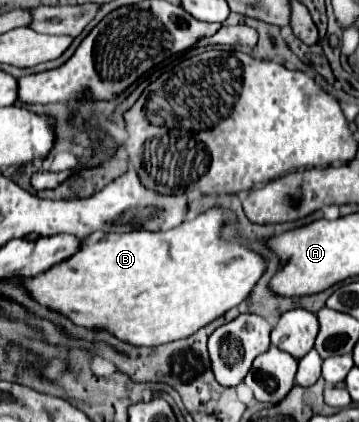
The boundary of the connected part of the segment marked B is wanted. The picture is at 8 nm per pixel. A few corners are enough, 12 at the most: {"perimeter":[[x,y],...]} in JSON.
{"perimeter":[[216,207],[98,231],[22,285],[130,345],[184,339],[266,269]]}

